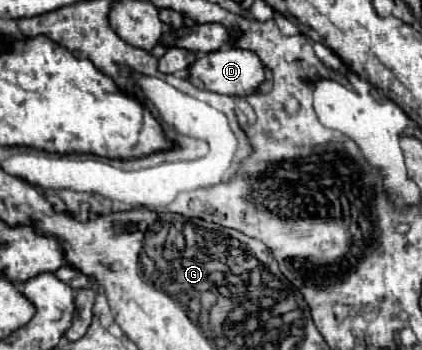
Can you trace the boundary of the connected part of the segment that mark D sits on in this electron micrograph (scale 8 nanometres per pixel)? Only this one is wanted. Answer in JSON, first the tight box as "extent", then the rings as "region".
{"extent":[189,47,267,97],"region":[[[223,47],[223,49],[211,51],[207,55],[201,55],[189,67],[189,77],[199,79],[205,85],[207,91],[221,93],[221,95],[231,95],[231,97],[253,95],[267,81],[265,67],[263,67],[261,59],[253,51],[245,51],[245,49],[239,49],[239,47]]]}

